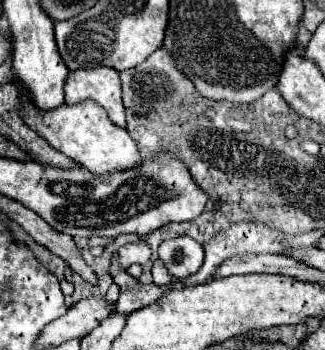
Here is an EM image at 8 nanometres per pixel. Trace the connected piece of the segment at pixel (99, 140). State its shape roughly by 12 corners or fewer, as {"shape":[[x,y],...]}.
{"shape":[[92,103],[24,121],[54,149],[102,177],[140,167],[126,129]]}

